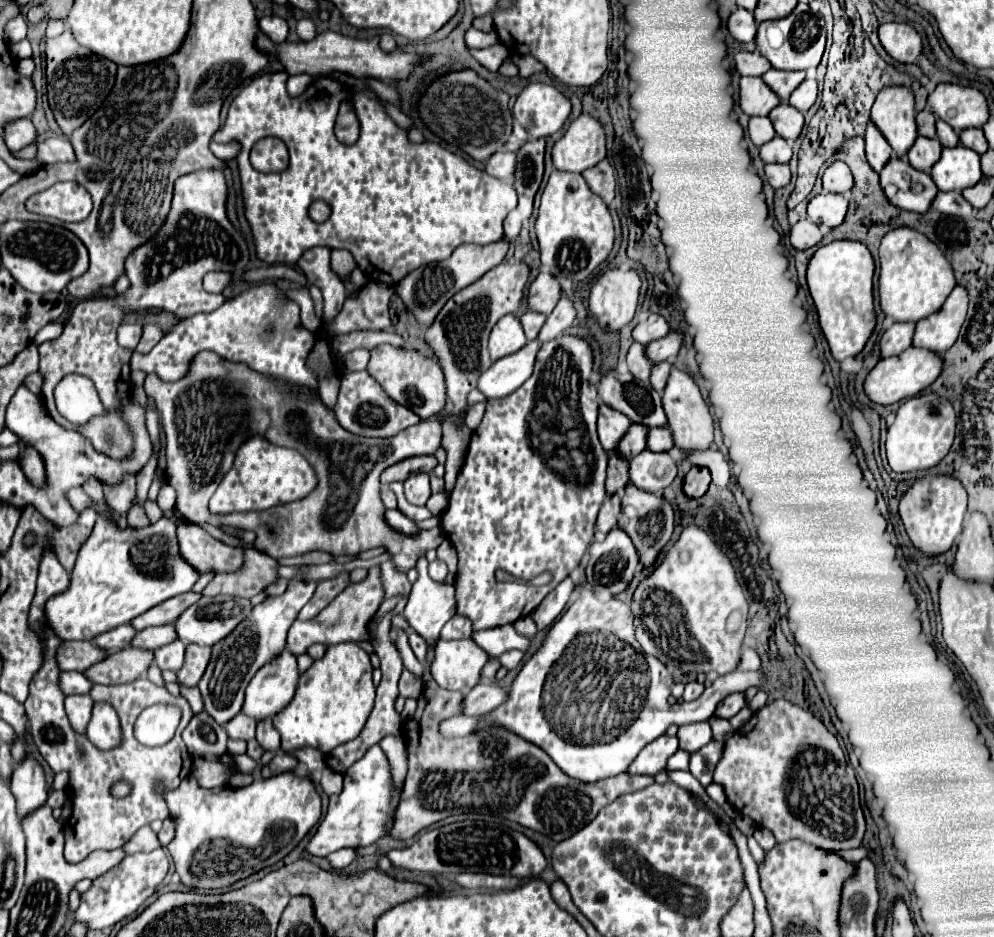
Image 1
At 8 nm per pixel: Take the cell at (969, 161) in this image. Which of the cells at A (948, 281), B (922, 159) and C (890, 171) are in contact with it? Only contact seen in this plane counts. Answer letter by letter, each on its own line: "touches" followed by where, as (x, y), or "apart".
A: apart
B: touches (936, 161)
C: touches (933, 181)

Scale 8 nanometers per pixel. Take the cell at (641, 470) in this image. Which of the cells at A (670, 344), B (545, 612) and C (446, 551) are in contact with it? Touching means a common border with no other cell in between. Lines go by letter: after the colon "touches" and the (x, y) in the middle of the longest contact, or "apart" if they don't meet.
A: apart
B: apart
C: apart

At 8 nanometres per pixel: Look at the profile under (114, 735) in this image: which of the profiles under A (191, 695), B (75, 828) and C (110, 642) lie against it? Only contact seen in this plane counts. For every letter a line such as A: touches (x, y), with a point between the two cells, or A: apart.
A: apart
B: touches (120, 726)
C: apart

